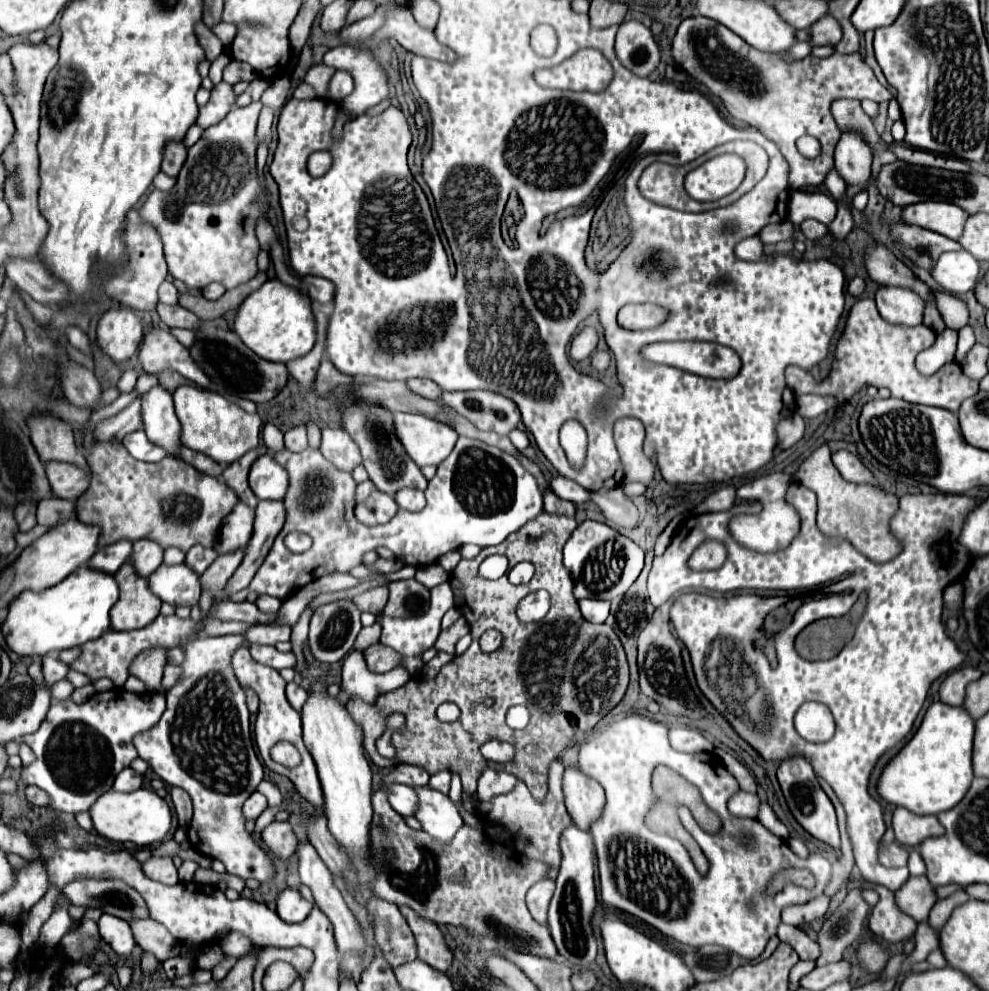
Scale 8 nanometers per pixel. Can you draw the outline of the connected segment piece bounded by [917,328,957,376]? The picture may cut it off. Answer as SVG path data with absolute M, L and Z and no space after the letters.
M945 328L941 334L937 334L935 344L917 356L917 370L927 376L935 374L941 366L953 362L955 346L957 346L957 332Z

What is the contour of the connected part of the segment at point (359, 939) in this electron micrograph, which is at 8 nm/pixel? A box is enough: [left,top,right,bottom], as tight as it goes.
[295,840,363,952]

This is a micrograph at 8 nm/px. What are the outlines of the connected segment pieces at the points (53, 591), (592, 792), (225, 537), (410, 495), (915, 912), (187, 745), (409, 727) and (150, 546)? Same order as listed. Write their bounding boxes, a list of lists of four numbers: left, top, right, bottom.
[[3,566,119,656],[563,764,605,830],[215,502,255,554],[395,488,425,512],[895,876,937,922],[135,636,275,882],[347,512,629,800],[131,538,165,576]]

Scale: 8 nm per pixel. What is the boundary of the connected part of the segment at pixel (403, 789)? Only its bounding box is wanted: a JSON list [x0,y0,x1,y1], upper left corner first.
[387,784,417,816]

